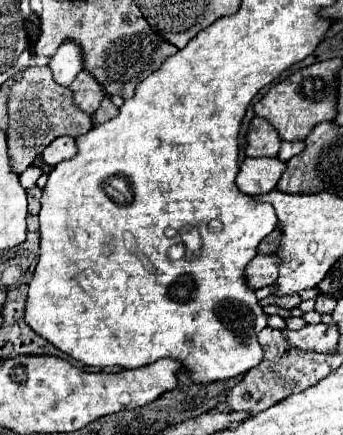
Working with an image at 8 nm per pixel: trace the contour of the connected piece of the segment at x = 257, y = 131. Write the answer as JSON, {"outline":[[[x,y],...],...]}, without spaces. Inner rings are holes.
{"outline":[[[255,117],[249,123],[245,155],[247,157],[277,157],[279,147],[281,147],[281,139],[277,131],[267,121]]]}

